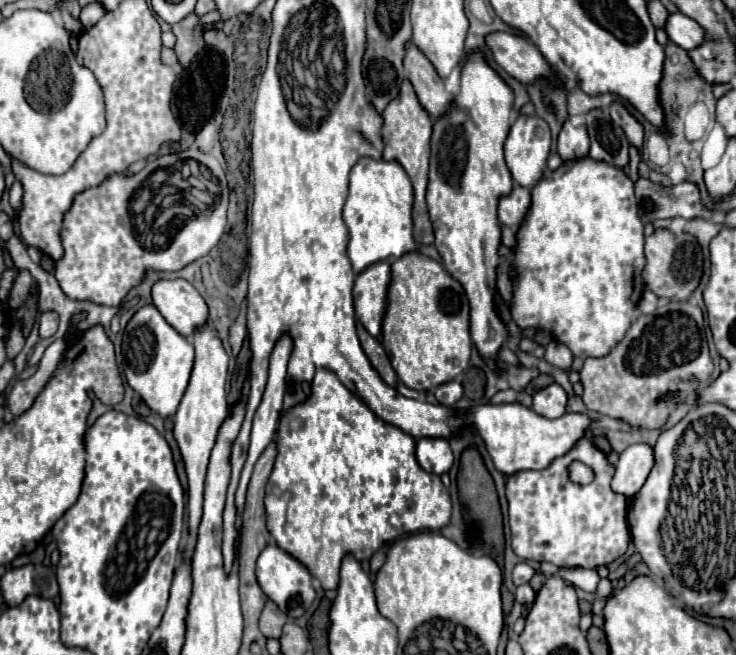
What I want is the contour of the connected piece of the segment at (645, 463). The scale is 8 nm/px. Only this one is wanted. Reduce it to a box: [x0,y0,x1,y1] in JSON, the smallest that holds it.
[611,443,655,499]

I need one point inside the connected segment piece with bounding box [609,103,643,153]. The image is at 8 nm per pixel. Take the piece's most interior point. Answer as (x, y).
(631, 127)

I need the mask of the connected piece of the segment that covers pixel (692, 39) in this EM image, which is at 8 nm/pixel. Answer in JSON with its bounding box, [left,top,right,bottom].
[665,13,705,51]

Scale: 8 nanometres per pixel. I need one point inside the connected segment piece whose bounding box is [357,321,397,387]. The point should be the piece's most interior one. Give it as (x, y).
(374, 349)

